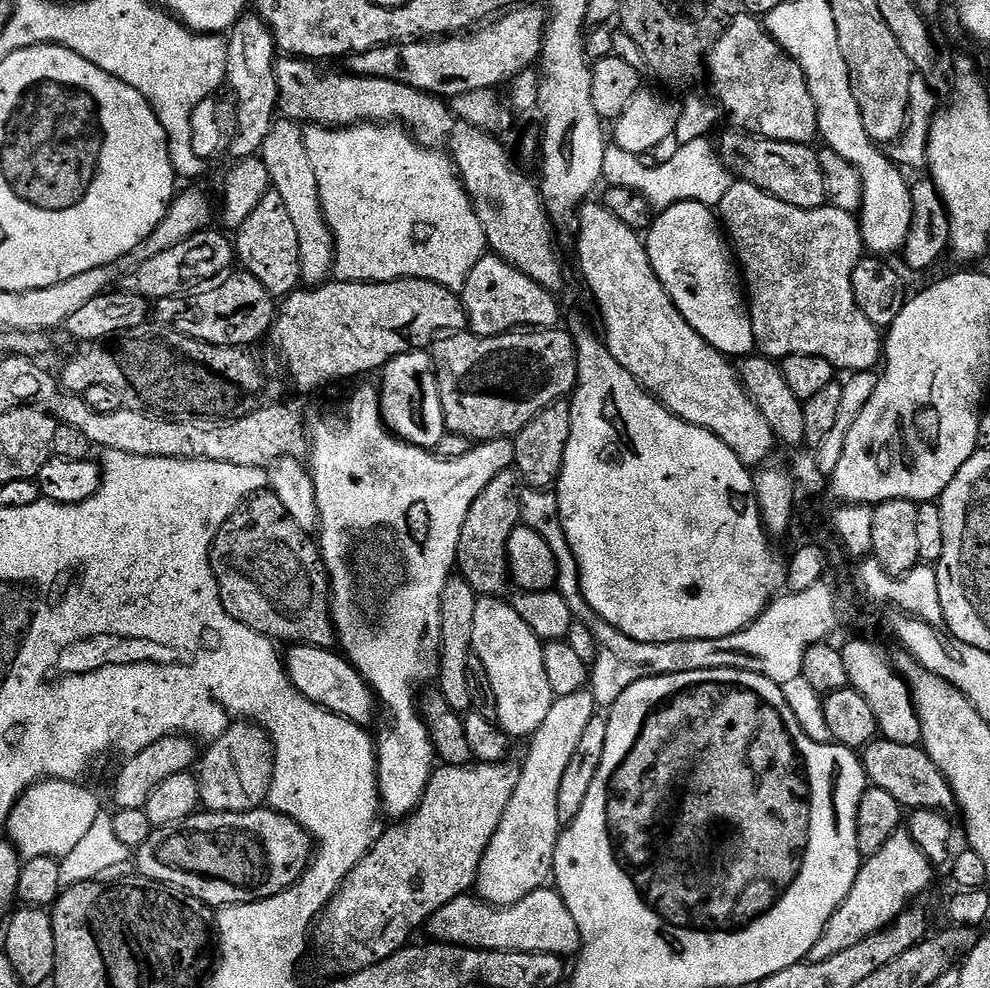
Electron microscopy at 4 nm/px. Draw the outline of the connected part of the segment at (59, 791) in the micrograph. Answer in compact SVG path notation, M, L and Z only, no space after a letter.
M48 778L32 784L16 800L8 815L6 836L16 855L25 861L43 856L63 858L85 837L101 811L99 798L82 784Z

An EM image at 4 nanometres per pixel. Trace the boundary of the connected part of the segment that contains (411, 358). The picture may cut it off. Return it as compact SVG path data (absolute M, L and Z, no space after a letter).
M427 351L407 352L391 360L379 377L379 418L393 436L415 448L435 450L446 434L440 391L432 357Z

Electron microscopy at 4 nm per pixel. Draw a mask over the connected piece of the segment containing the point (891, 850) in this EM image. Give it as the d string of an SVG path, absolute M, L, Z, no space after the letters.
M906 834L889 837L886 844L878 850L878 854L867 857L863 863L855 873L850 894L828 920L818 942L814 942L814 946L808 951L809 961L820 963L854 943L862 942L867 936L887 928L909 907L912 901L908 900L927 890L934 872L933 865L917 851L912 839Z

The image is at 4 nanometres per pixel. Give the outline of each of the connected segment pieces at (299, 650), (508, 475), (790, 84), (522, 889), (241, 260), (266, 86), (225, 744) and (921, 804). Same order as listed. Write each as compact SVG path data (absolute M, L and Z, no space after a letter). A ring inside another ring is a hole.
M297 644L287 650L288 680L298 692L310 702L322 706L328 712L333 712L335 716L349 720L351 724L368 726L372 720L372 711L378 708L377 701L359 673L341 655L326 648L314 648L311 644Z
M511 471L503 472L486 490L474 498L470 510L464 518L464 525L457 540L455 571L476 592L477 597L496 596L506 584L505 552L512 529L521 523L521 497L516 496L518 480ZM513 476L513 477L512 477Z
M755 15L731 21L707 53L708 72L716 87L719 107L737 129L787 144L811 145L817 139L816 111L800 69L784 55Z
M591 691L557 696L550 706L550 714L546 714L542 726L538 726L538 730L527 741L528 753L520 764L520 777L514 786L514 794L480 856L480 865L474 877L475 891L480 891L479 899L483 903L507 908L545 883L546 869L562 831L557 818L558 786L562 784L562 774L566 772L566 766L578 748L582 730L590 726L597 712L598 705Z
M257 207L252 214L234 232L234 256L239 267L249 272L273 298L287 297L288 293L297 291L299 283L299 256L296 250L295 236L288 227L284 213L279 207Z
M245 14L237 20L230 29L226 49L226 88L232 91L232 96L236 99L236 133L232 136L232 152L236 160L247 160L259 153L262 142L274 123L274 113L278 108L274 91L278 49L276 41L272 39L272 32L264 27L255 14Z
M248 722L233 723L231 728L211 741L207 748L208 753L205 756L203 753L198 760L200 804L210 812L250 812L253 808L261 807L262 801L269 793L268 783L272 780L272 761L261 729Z
M883 738L873 739L871 744L865 744L862 749L862 765L867 783L890 794L903 809L941 811L953 805L952 791L944 776L916 744L899 744Z

